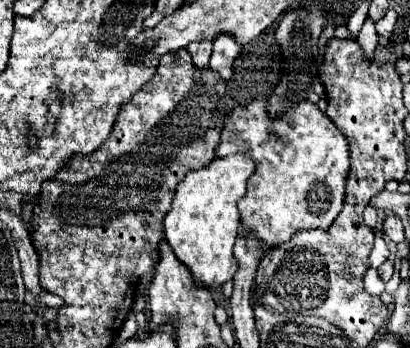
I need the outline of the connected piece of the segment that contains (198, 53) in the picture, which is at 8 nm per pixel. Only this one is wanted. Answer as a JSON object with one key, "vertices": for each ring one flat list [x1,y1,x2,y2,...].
{"vertices":[[209,39,193,41,193,43,187,47,187,51,189,51,189,53,191,53,191,57,193,57,195,67,207,67,207,65,209,65,211,47,213,47,213,41,209,43]]}

